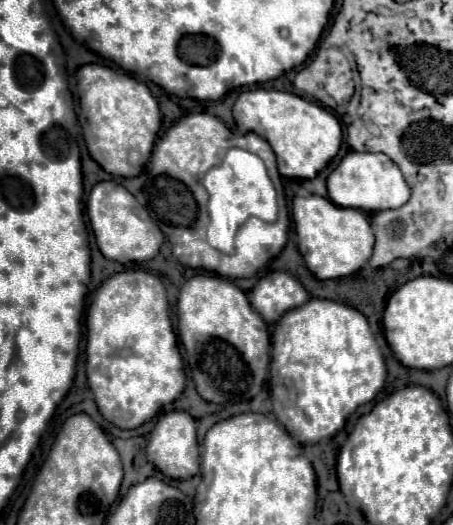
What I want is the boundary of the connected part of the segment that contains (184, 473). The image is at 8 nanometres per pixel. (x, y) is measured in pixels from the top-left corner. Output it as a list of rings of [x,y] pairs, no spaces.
[[[169,411],[159,417],[155,429],[149,435],[147,459],[167,477],[173,479],[191,479],[199,471],[199,445],[195,419],[187,411]]]

